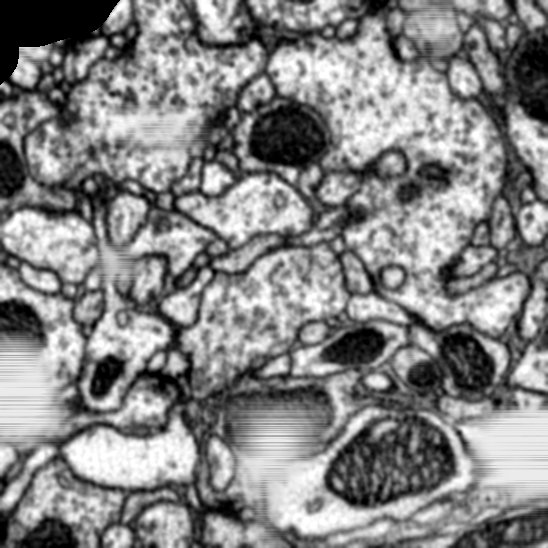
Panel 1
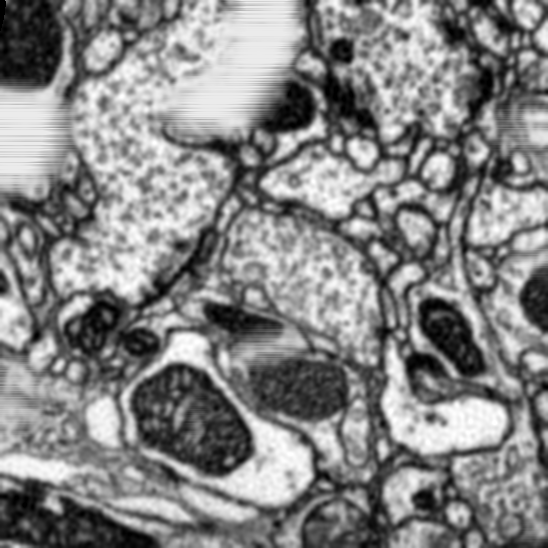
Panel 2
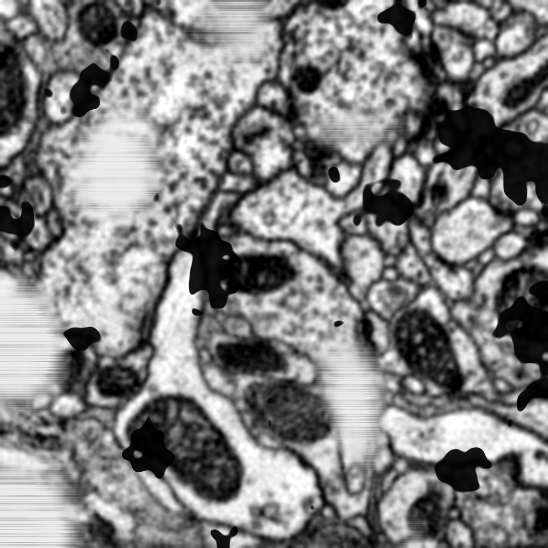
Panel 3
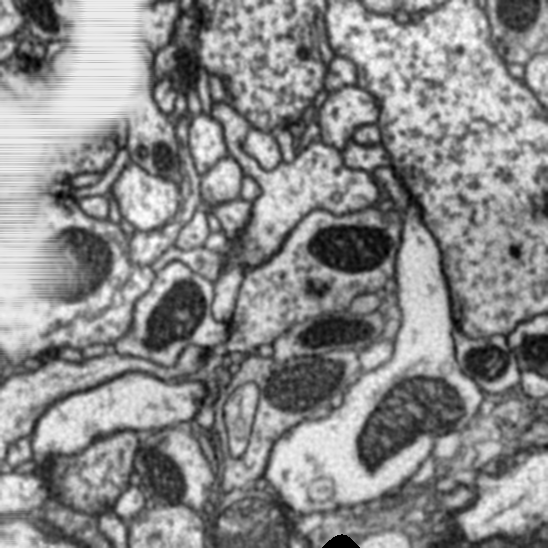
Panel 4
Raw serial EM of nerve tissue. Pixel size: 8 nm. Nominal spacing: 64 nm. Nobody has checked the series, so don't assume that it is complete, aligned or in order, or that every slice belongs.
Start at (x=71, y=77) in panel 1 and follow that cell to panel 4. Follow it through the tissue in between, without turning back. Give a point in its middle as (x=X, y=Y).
(x=156, y=23)

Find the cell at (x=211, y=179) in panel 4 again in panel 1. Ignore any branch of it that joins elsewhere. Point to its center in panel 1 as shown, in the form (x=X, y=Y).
(x=148, y=273)

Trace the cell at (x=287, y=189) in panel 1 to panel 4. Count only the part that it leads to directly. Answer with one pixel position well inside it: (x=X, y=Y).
(x=318, y=179)

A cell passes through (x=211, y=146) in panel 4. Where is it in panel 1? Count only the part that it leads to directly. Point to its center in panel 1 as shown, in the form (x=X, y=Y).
(x=127, y=212)

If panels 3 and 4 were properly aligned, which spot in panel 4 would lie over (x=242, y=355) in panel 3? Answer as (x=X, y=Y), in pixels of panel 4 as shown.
(x=357, y=331)

